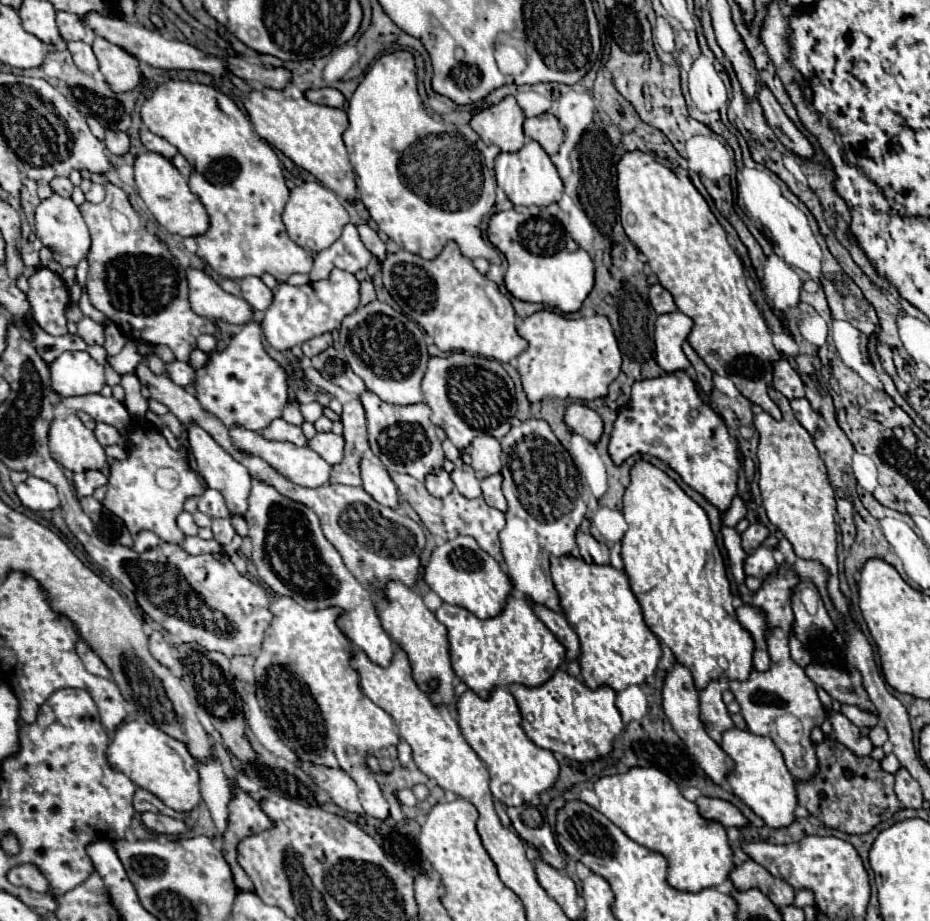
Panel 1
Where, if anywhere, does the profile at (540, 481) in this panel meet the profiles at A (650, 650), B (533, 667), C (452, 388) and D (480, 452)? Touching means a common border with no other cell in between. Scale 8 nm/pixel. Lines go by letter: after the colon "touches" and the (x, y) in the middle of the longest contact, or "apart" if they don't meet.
A: touches (552, 580)
B: touches (520, 595)
C: touches (509, 430)
D: touches (501, 455)

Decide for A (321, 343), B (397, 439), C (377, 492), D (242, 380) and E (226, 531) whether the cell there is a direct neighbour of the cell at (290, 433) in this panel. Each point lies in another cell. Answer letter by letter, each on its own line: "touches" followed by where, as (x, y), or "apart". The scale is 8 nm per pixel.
A: apart
B: apart
C: apart
D: touches (269, 423)
E: apart

